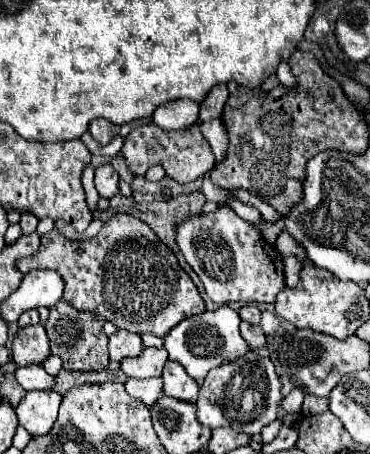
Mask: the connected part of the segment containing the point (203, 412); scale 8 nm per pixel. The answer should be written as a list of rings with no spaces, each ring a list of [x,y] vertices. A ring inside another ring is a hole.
[[[249,351],[233,363],[211,369],[205,383],[199,389],[199,399],[195,403],[197,421],[209,429],[231,427],[247,435],[249,435],[249,425],[251,425],[251,431],[259,433],[265,425],[269,425],[277,417],[281,399],[283,399],[281,383],[279,383],[273,363],[267,357],[255,351]],[[255,381],[259,385],[255,385]],[[261,389],[263,389],[263,397],[261,397]]]

